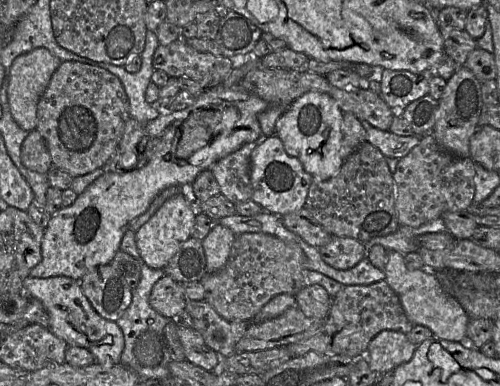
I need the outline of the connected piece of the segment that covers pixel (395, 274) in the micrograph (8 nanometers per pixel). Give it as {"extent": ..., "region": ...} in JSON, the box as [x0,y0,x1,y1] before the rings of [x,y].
{"extent":[384,251,471,344],"region":[[[388,251],[384,274],[384,280],[397,294],[407,318],[413,325],[429,328],[433,334],[432,337],[462,344],[471,343],[467,337],[469,315],[455,298],[444,291],[433,271],[409,270],[405,265],[403,254]]]}

